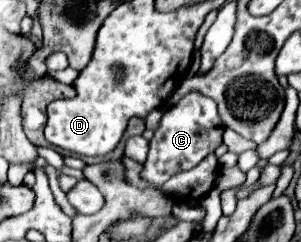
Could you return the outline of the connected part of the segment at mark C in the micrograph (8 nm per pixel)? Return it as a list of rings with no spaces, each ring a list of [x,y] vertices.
[[[190,92],[178,104],[170,106],[162,114],[160,126],[156,128],[154,138],[150,140],[150,152],[148,160],[144,162],[142,178],[152,182],[154,186],[160,186],[176,172],[194,168],[200,160],[204,160],[222,144],[222,134],[224,134],[224,124],[218,116],[216,102],[208,96],[202,96],[200,92]]]

